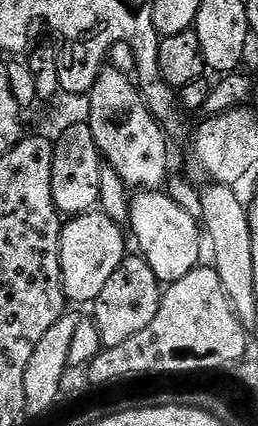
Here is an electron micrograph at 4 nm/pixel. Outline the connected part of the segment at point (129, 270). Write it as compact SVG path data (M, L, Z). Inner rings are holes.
M138 253L128 254L126 259L117 265L117 273L109 277L105 289L95 298L93 304L93 322L101 333L101 341L104 347L121 345L124 341L129 341L136 333L141 333L141 329L153 322L153 317L157 317L157 309L163 300L164 288L161 286L157 273L149 269L149 265Z

